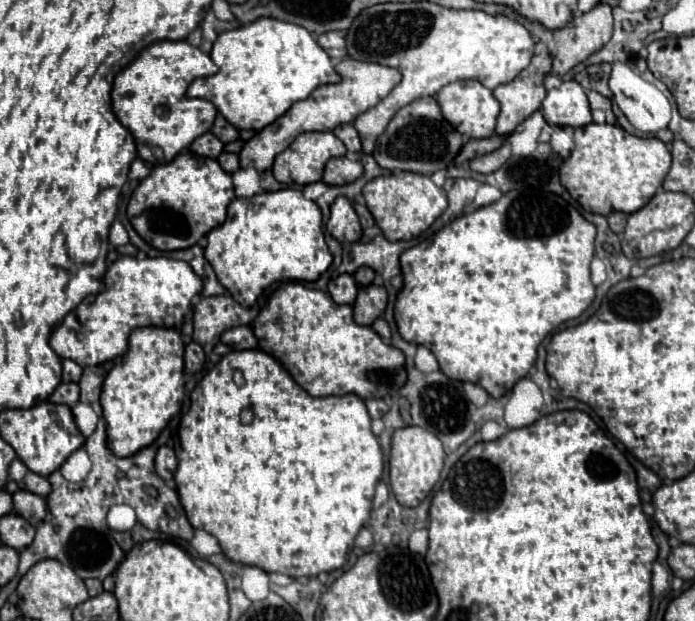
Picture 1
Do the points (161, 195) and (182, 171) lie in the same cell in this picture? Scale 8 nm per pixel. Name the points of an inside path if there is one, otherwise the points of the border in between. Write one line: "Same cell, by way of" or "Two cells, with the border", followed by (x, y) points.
Same cell, by way of (168, 195)

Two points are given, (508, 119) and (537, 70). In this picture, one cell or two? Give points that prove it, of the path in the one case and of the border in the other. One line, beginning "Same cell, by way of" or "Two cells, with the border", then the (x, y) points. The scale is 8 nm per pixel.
Same cell, by way of (517, 97)

